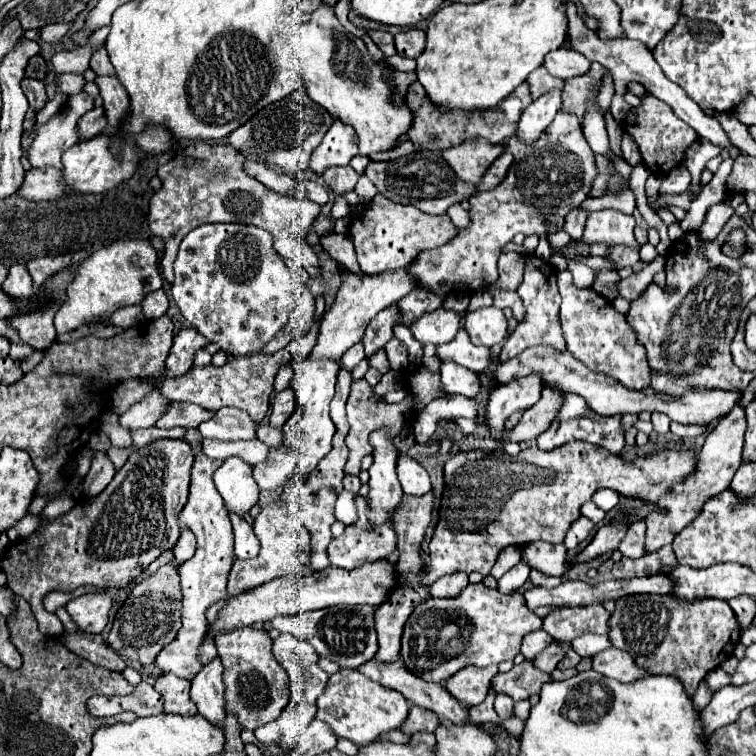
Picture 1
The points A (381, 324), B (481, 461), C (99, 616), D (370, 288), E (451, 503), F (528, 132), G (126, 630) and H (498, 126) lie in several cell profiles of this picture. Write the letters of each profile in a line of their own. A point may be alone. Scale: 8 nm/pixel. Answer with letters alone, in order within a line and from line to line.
A
B E
C
D
F
G
H

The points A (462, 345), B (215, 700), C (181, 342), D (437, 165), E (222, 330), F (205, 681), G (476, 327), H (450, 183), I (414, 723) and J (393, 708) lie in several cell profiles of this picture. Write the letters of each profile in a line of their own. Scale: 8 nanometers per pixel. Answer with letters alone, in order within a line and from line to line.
A
B F
C
D H
E
G
I
J

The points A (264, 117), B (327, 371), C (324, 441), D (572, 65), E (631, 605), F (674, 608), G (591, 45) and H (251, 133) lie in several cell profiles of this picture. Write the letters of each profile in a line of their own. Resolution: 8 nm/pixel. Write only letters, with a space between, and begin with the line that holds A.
A H
B C
D
E F
G

